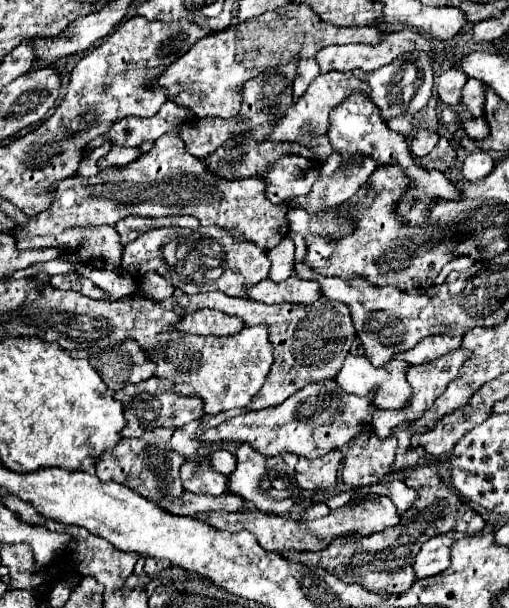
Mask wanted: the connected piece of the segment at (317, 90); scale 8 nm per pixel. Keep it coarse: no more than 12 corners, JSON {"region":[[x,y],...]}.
{"region":[[352,72],[314,78],[284,114],[268,142],[310,144],[328,134],[328,114],[368,82]]}

